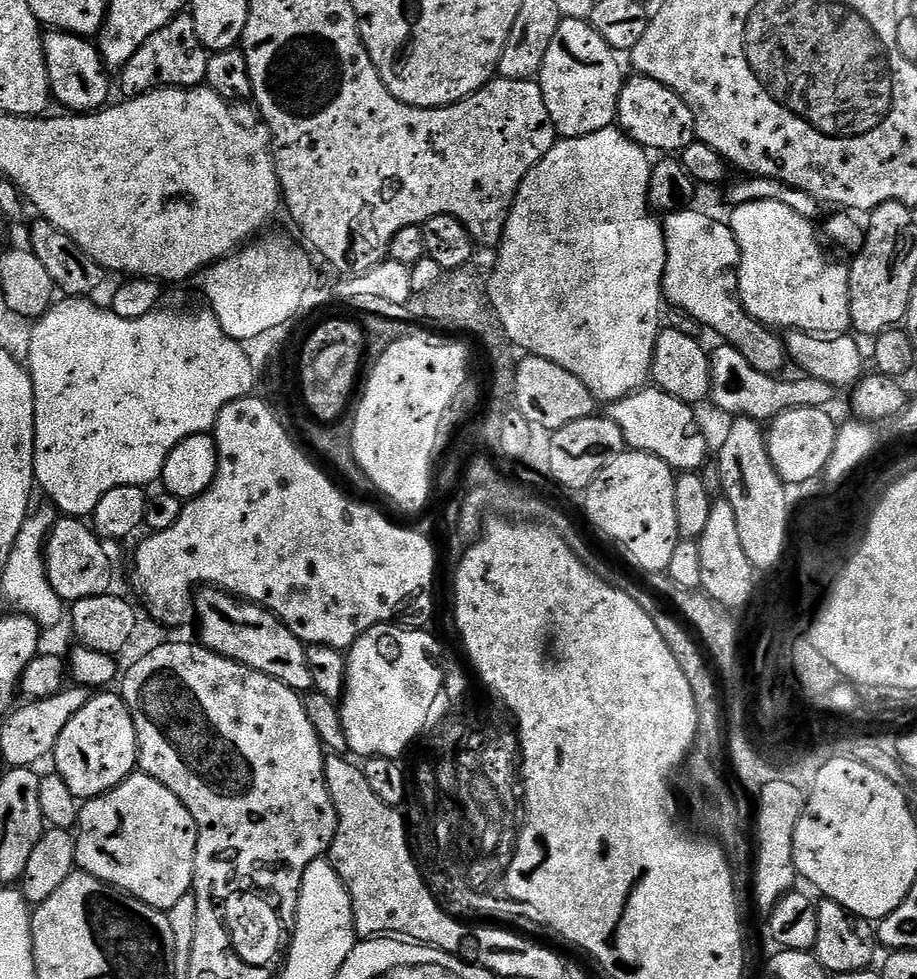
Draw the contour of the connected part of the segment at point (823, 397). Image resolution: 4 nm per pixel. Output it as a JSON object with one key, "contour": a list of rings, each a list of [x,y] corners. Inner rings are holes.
{"contour":[[[721,343],[720,348],[711,349],[712,394],[711,403],[716,403],[729,418],[744,417],[759,422],[777,420],[795,408],[824,408],[827,400],[834,396],[834,390],[826,382],[804,376],[800,380],[780,380],[779,375],[767,376],[762,370],[754,370],[737,348]]]}

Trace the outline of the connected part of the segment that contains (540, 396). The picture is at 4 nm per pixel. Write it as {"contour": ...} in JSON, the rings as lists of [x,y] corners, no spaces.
{"contour":[[[525,355],[516,366],[515,407],[525,416],[526,422],[533,428],[544,427],[548,434],[558,431],[570,422],[578,422],[578,418],[586,418],[597,411],[598,401],[591,390],[581,380],[574,378],[570,370],[562,370],[554,362],[546,362],[546,358]]]}

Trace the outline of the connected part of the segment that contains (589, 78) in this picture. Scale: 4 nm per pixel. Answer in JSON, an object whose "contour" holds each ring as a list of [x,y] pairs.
{"contour":[[[561,19],[550,41],[550,50],[546,50],[546,62],[542,62],[538,77],[542,98],[546,98],[546,110],[550,110],[550,122],[557,137],[565,140],[582,138],[617,123],[620,92],[624,89],[626,75],[616,59],[616,49],[605,42],[602,34],[598,34],[587,19]]]}

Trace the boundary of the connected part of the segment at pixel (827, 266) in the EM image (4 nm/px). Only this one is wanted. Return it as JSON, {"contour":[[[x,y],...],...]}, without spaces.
{"contour":[[[746,202],[735,205],[731,211],[730,227],[740,247],[740,301],[745,310],[759,324],[767,324],[776,330],[847,333],[852,327],[848,268],[831,264],[824,257],[825,245],[818,235],[817,225],[802,218],[802,214],[794,214],[794,210],[782,202]]]}

